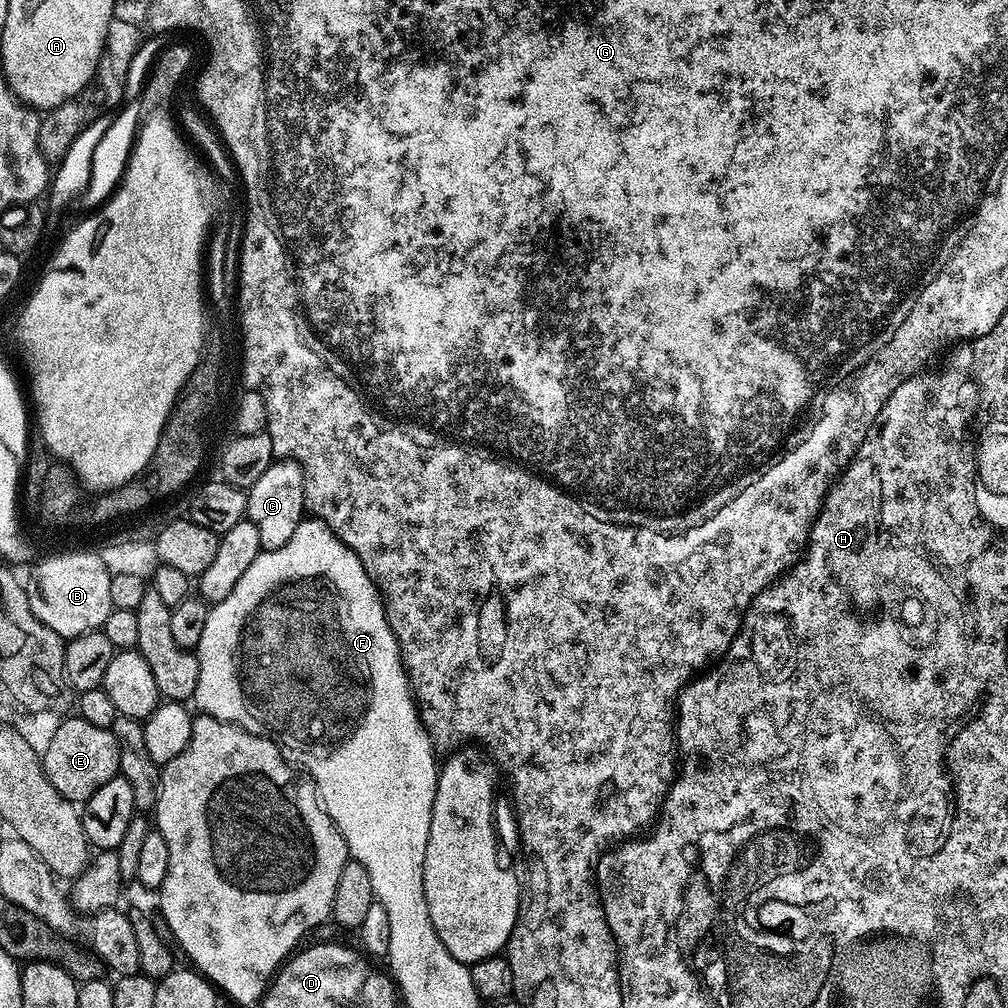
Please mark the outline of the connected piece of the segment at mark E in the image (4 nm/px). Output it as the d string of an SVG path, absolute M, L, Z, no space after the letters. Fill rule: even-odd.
M72 714L52 732L48 745L42 748L42 763L46 778L66 798L77 806L83 806L94 794L94 790L106 786L120 770L120 751L111 728L94 726L78 714Z

